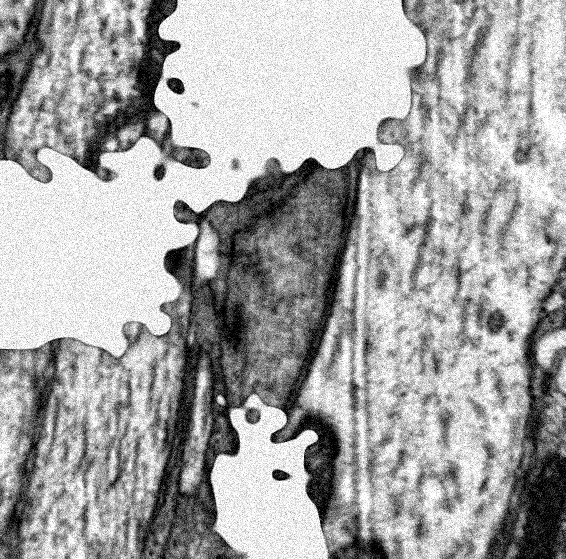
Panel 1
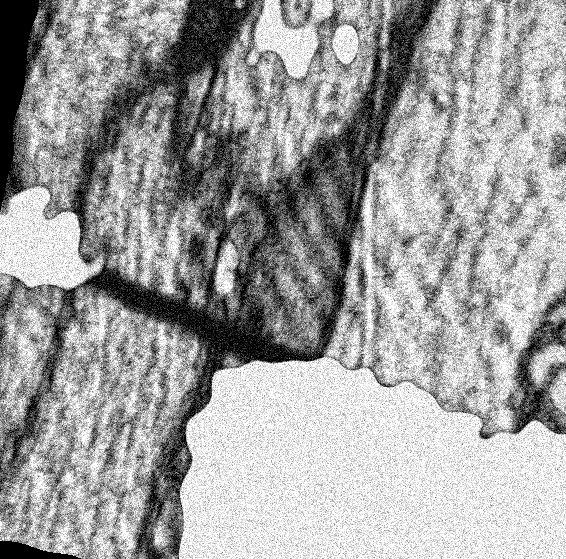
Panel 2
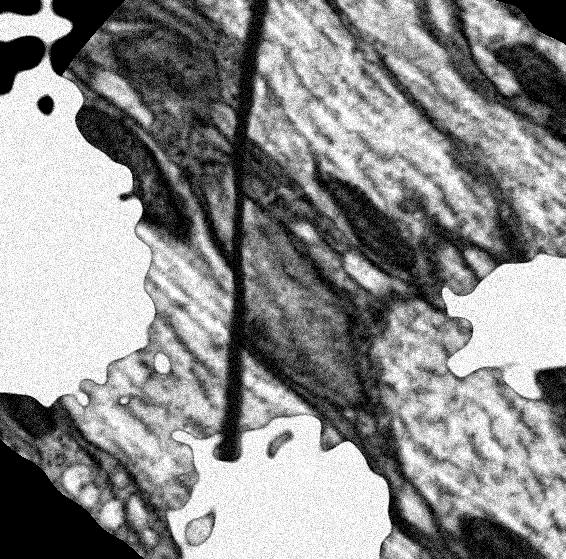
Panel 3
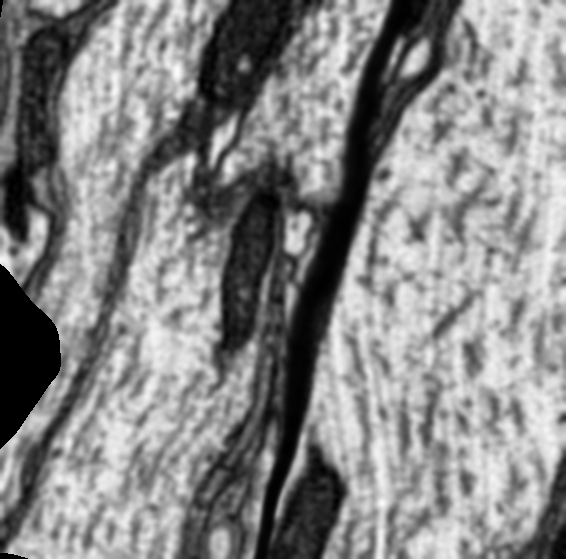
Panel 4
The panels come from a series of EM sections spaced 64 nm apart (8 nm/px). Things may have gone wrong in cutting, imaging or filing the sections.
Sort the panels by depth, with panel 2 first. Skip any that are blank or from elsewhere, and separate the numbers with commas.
2, 1, 3, 4

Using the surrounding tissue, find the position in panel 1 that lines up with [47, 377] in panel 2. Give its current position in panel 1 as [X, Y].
[33, 443]

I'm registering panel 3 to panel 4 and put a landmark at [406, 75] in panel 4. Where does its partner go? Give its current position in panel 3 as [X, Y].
[399, 493]

